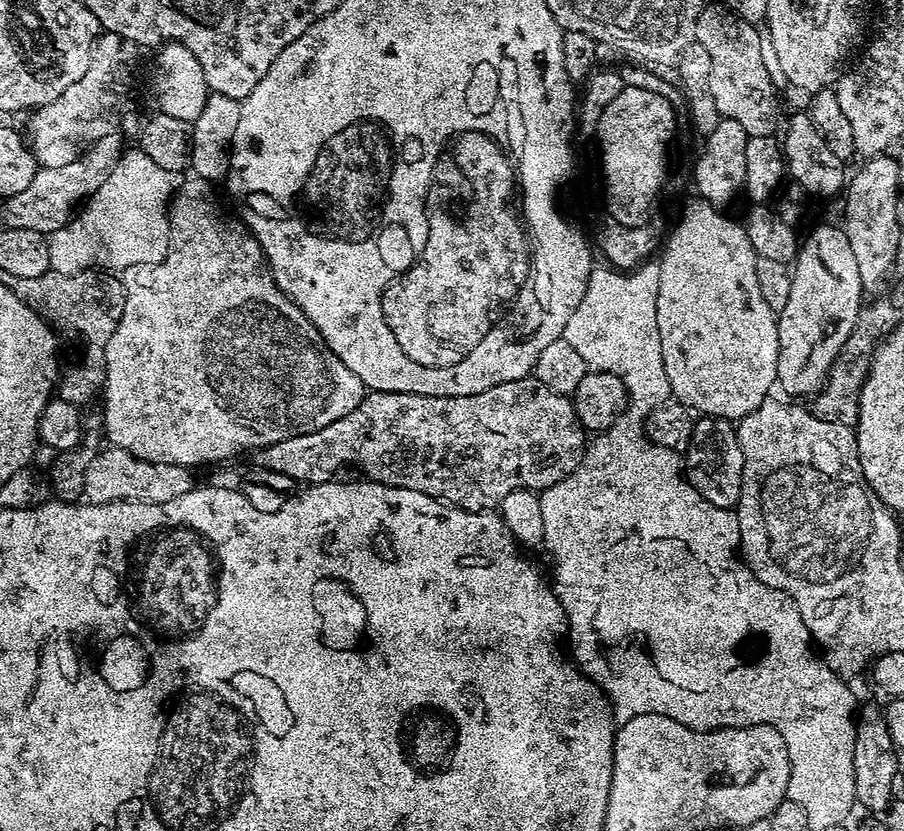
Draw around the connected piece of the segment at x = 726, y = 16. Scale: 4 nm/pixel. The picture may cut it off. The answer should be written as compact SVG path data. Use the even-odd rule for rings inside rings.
M705 3L698 14L696 23L696 38L710 53L710 62L713 68L710 70L710 90L714 94L714 102L718 105L721 117L726 120L738 122L742 130L750 136L770 136L776 128L776 96L778 89L772 85L770 73L762 62L761 43L759 42L758 30L755 24L746 22L737 12L724 7L723 3Z

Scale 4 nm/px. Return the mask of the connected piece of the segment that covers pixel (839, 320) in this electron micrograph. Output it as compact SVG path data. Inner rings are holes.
M820 224L808 237L799 241L799 251L796 254L792 268L792 285L790 298L786 306L778 313L778 374L779 387L784 387L792 398L808 396L820 391L828 378L828 371L839 358L843 343L854 330L855 320L862 307L860 296L865 295L862 278L858 278L858 261L850 250L850 242L846 238L843 227L831 228L828 224Z

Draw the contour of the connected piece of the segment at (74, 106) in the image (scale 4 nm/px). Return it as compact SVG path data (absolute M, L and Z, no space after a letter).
M104 32L96 39L96 49L92 52L86 74L82 74L74 86L66 86L66 90L62 90L54 102L31 113L30 147L39 167L66 166L66 162L74 162L74 158L78 158L85 148L121 127L120 115L124 112L124 103L132 88L136 52L138 46L134 42L113 32Z

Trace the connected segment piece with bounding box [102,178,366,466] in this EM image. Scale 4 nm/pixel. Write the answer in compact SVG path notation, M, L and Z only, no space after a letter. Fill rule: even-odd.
M192 178L188 185L175 193L168 213L168 229L170 242L168 253L161 264L139 264L123 269L122 279L126 290L126 310L122 310L122 318L116 323L114 334L106 346L106 382L102 393L104 412L102 411L102 432L107 443L113 448L122 448L143 460L162 461L167 464L216 464L219 460L228 460L239 452L259 450L274 442L282 442L285 438L294 438L298 434L310 434L314 430L322 430L330 426L330 422L338 422L338 418L346 418L350 410L354 410L364 401L366 389L364 383L330 350L330 346L322 338L322 334L314 326L312 318L293 302L288 293L276 284L268 260L264 257L262 246L256 241L252 231L243 219L235 215L227 216L222 205L216 201L211 192L209 181Z

